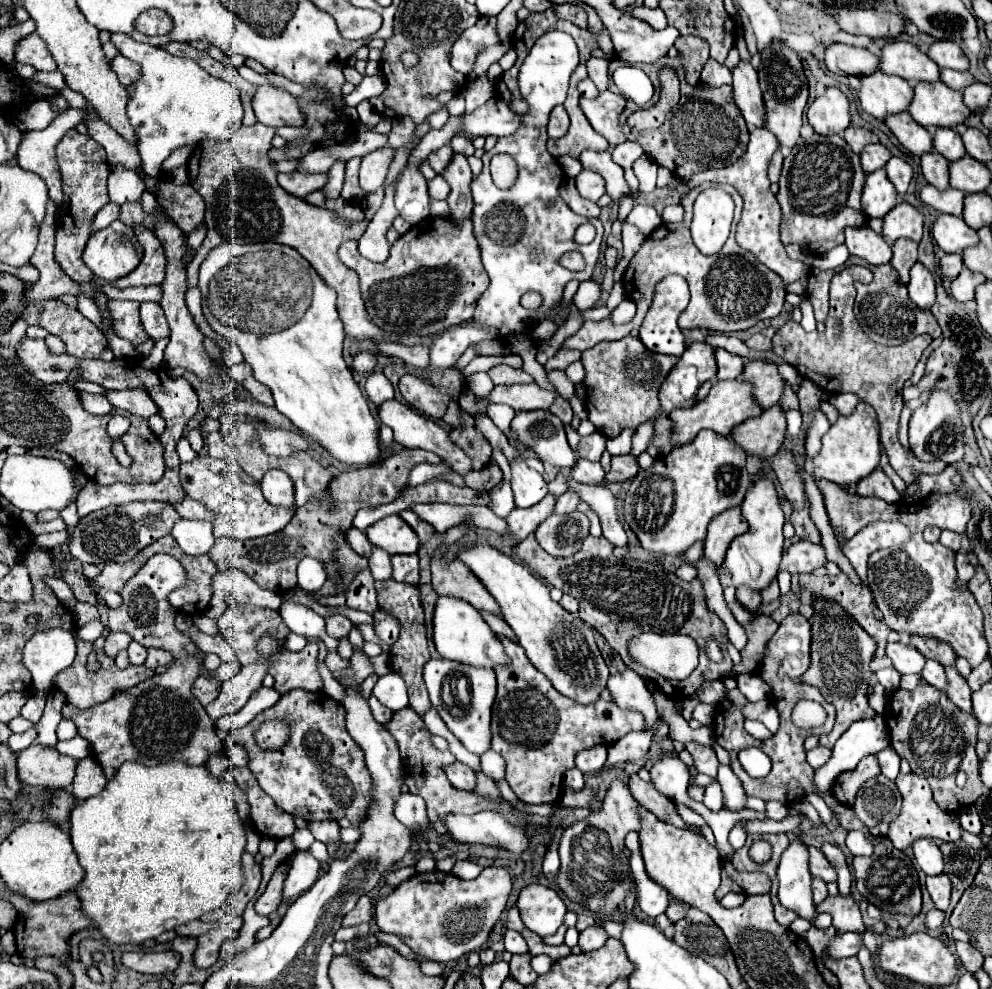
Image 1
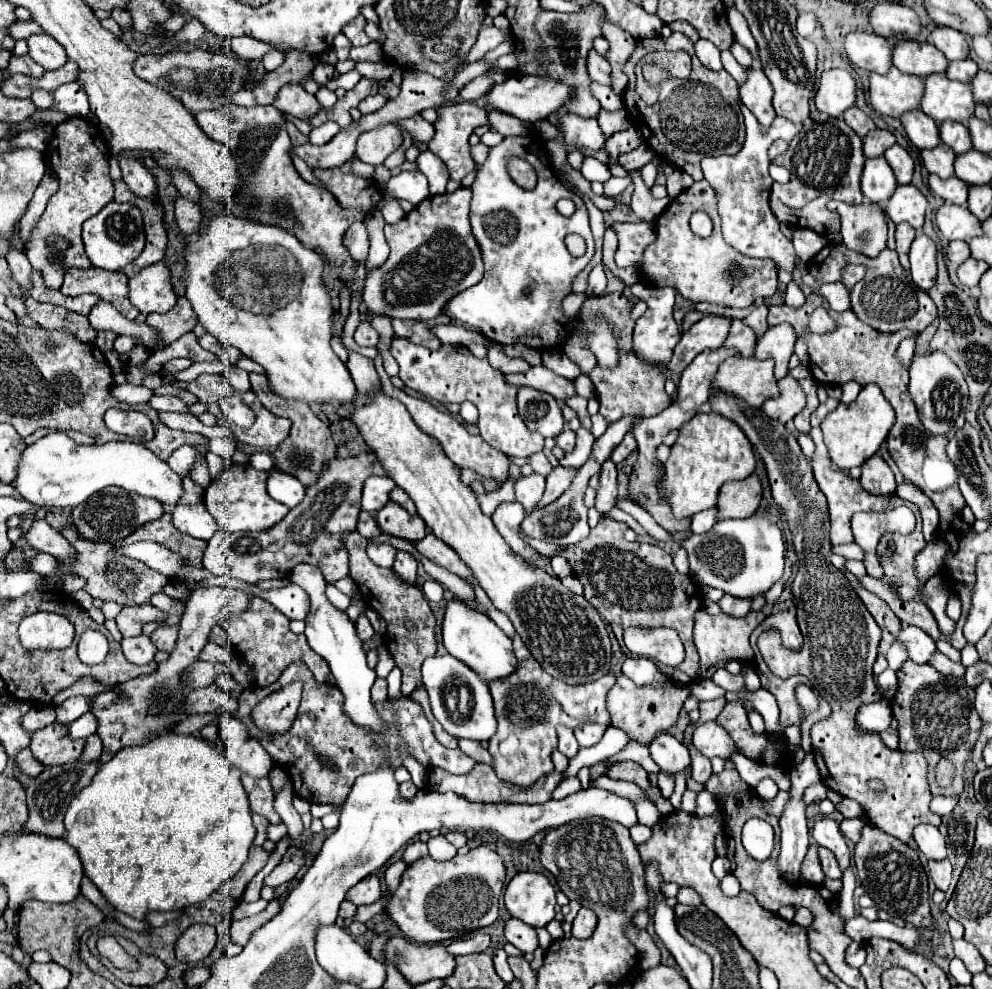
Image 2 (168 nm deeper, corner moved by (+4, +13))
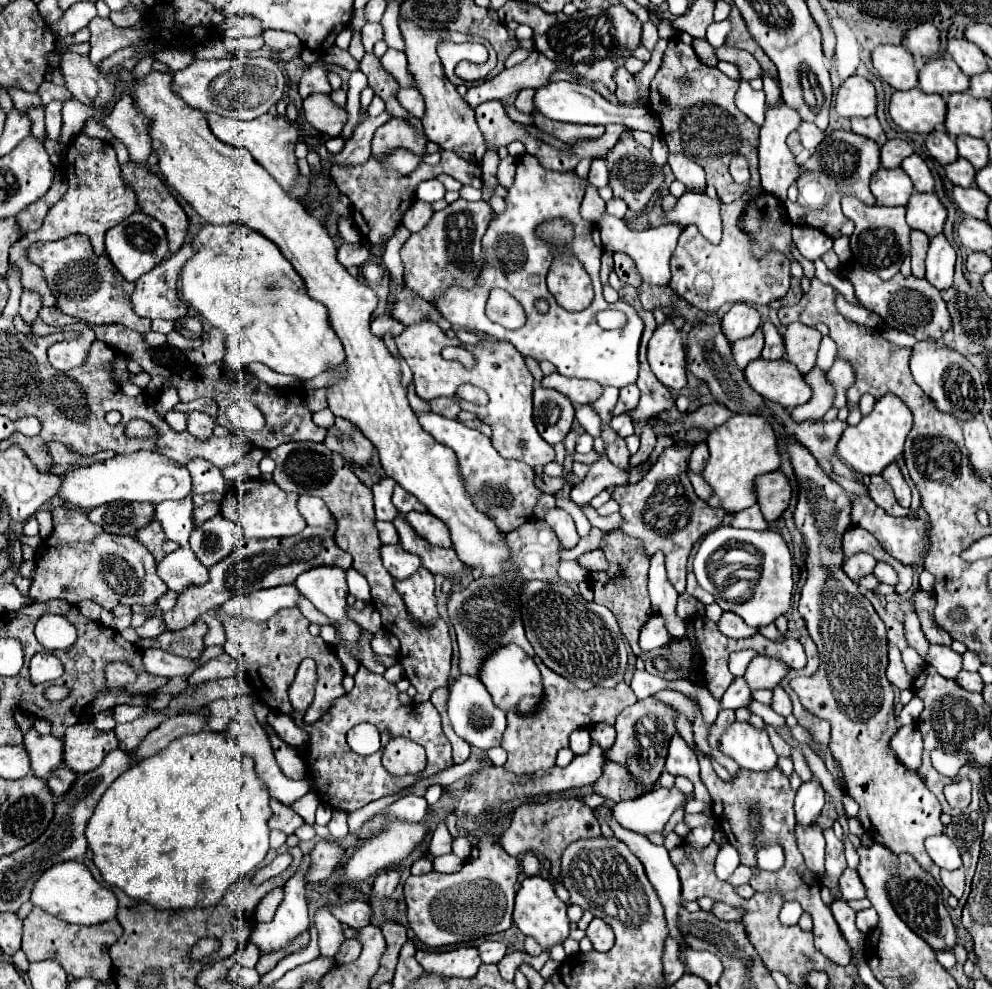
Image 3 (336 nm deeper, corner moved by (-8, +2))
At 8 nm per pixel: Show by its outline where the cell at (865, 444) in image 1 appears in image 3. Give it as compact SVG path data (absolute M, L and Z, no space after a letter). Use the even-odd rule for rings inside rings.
M886 394L880 400L876 400L870 414L862 416L860 424L848 426L838 442L838 456L856 472L874 476L880 474L888 464L896 460L896 456L902 454L904 440L912 428L912 414L908 406L894 394Z

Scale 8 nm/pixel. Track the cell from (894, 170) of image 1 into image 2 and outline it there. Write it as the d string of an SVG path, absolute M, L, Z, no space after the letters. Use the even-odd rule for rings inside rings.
M896 143L884 153L884 157L890 163L890 167L894 169L898 183L908 185L912 181L912 175L914 175L914 161L908 155L908 151Z

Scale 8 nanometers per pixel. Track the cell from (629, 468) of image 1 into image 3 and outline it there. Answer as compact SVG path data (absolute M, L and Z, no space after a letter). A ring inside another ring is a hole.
M644 424L642 434L640 434L640 450L634 456L630 456L630 466L638 466L646 462L646 458L654 450L654 444L656 444L656 436L652 434L652 430L648 430L648 424Z

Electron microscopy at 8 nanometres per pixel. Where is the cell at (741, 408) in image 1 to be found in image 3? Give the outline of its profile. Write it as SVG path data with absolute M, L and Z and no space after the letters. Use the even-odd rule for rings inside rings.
M752 360L744 370L746 382L764 400L780 404L786 410L808 402L810 390L800 372L784 360Z

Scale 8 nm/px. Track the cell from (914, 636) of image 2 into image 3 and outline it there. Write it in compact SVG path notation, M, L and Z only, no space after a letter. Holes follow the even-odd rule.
M930 644L926 662L944 678L956 678L956 674L962 670L962 656L956 654L950 646Z

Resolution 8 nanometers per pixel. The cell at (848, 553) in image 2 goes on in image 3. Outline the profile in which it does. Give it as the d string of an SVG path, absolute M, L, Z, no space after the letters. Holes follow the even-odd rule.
M878 562L874 566L874 572L872 572L880 582L886 582L886 584L894 584L896 582L896 572L892 566L884 564L884 562Z

